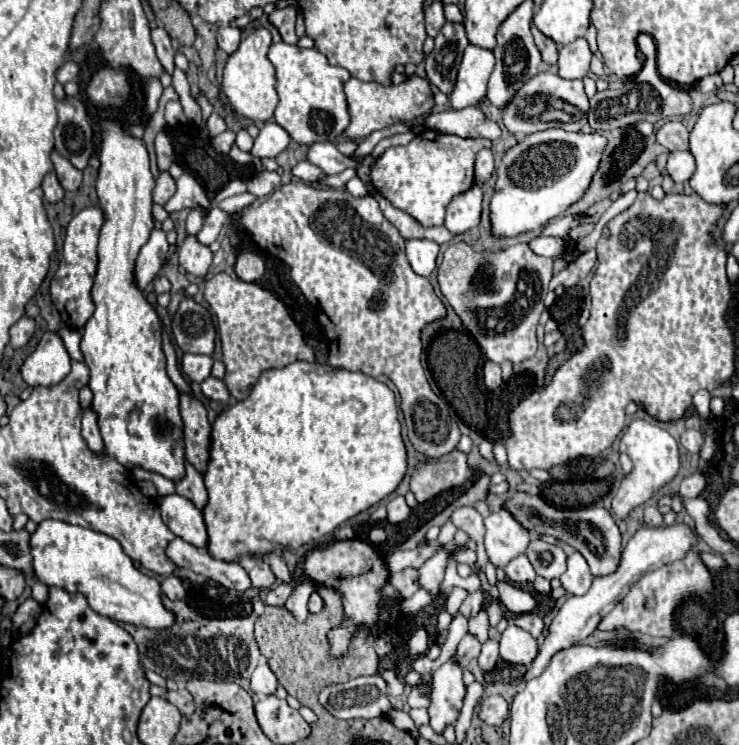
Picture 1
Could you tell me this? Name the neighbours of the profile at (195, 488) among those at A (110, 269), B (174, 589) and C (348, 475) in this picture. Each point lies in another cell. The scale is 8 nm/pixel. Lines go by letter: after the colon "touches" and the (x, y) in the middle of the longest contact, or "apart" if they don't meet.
A: touches (184, 474)
B: apart
C: touches (206, 491)

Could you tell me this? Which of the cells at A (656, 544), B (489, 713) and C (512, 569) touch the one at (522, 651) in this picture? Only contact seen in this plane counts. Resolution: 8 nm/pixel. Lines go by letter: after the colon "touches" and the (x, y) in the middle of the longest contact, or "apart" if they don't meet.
A: touches (533, 659)
B: apart
C: apart

